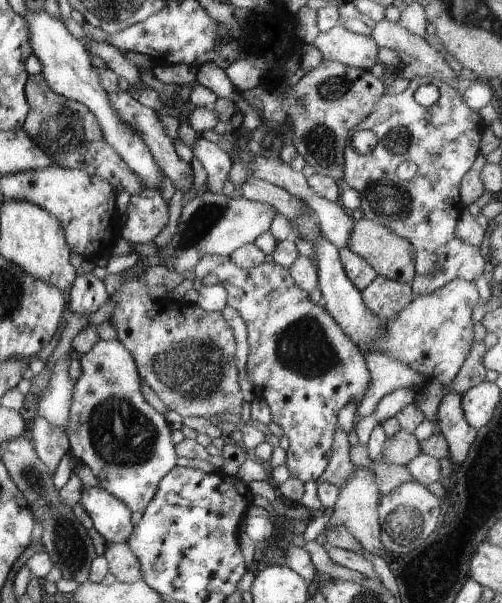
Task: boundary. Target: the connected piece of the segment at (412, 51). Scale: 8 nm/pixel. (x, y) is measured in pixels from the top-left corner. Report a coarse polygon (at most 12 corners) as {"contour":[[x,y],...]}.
{"contour":[[384,18],[372,28],[377,46],[400,56],[399,76],[430,77],[460,93],[462,79],[442,49]]}

